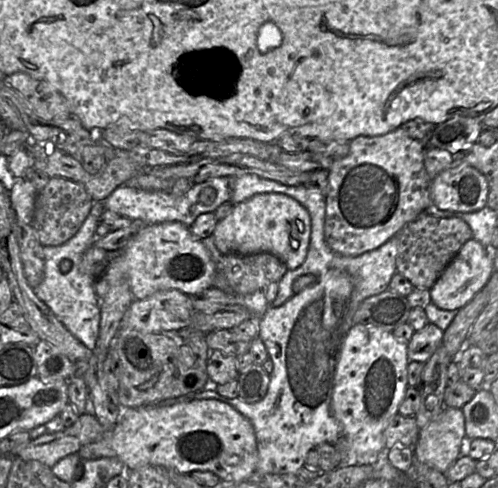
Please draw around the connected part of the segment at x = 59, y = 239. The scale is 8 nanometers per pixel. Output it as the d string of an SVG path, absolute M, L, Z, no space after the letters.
M50 177L48 183L36 194L32 227L42 246L58 246L73 237L88 216L94 201L83 185L64 177Z

